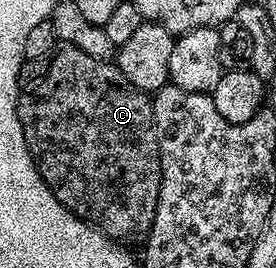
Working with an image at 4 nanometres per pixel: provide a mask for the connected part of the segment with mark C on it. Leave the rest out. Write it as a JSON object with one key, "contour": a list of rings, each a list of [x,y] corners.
{"contour":[[[64,42],[58,43],[56,48],[43,54],[43,58],[28,61],[22,67],[21,77],[17,79],[17,117],[23,126],[23,134],[29,147],[29,157],[33,159],[33,165],[39,170],[43,182],[47,182],[51,194],[59,198],[63,207],[74,212],[76,216],[80,216],[82,220],[88,220],[90,224],[100,228],[112,240],[126,246],[133,246],[136,240],[141,242],[148,237],[155,218],[161,185],[161,155],[157,141],[157,128],[153,124],[153,102],[146,93],[133,88],[131,82],[127,82],[125,75],[117,69],[116,63],[91,58],[91,54],[83,54],[83,50],[75,46]]]}

